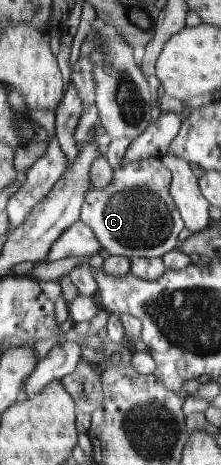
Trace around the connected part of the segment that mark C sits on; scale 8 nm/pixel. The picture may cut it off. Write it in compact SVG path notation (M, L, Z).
M160 157L122 163L118 169L113 170L112 181L106 188L92 189L86 193L79 220L92 229L102 249L106 249L111 256L160 258L180 245L178 237L185 227L178 206L170 194L170 181L170 169L166 168Z

